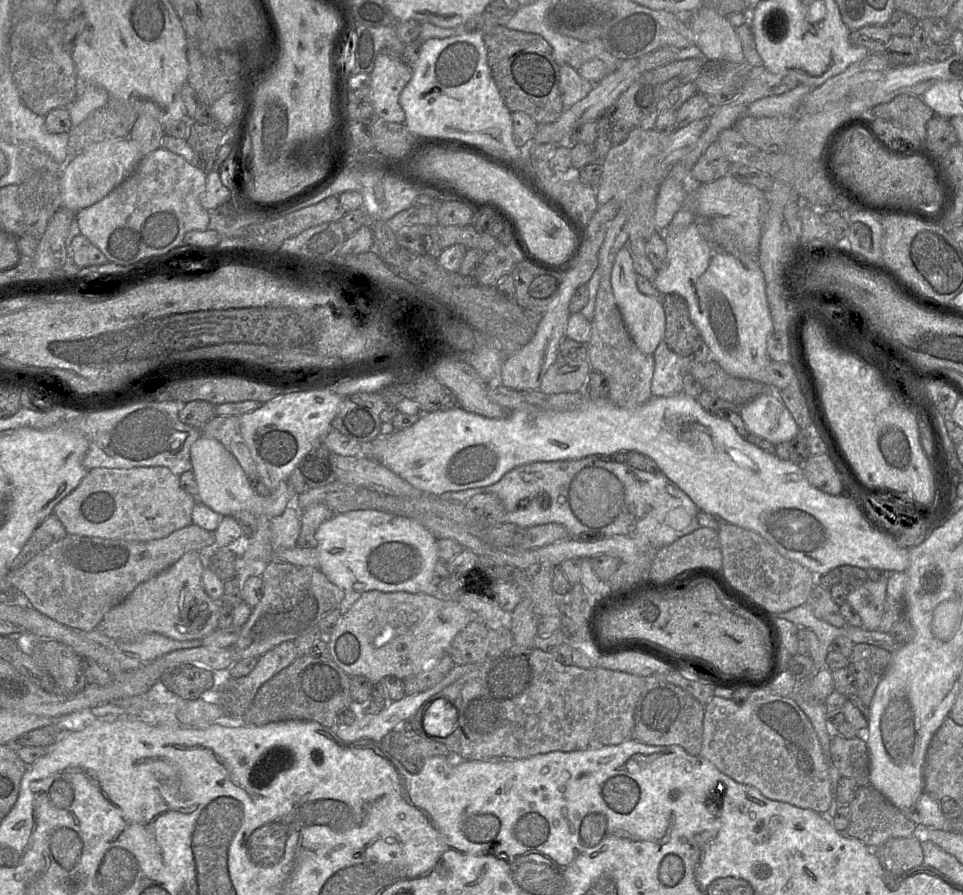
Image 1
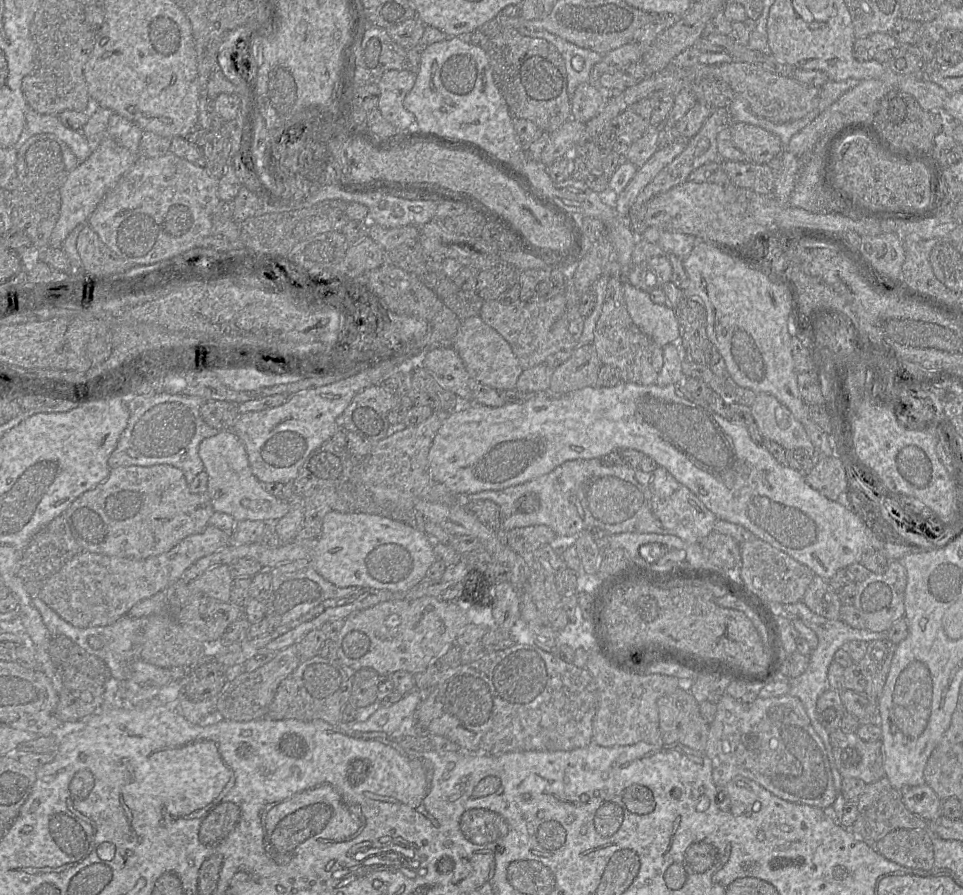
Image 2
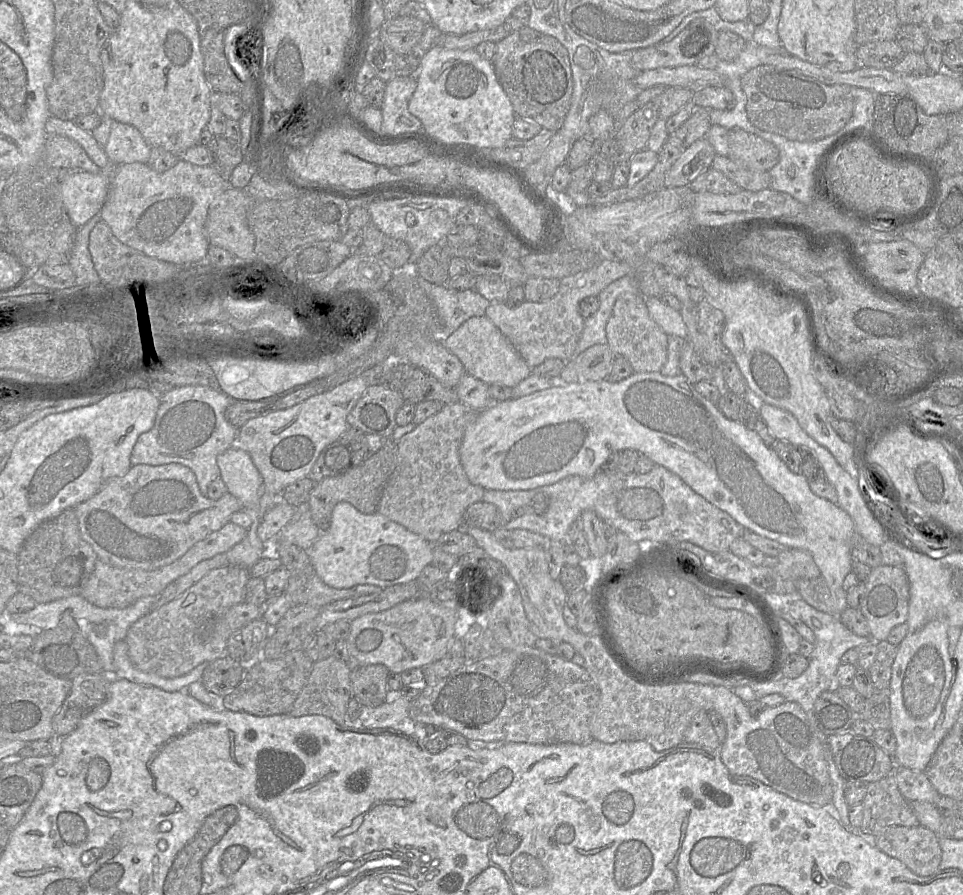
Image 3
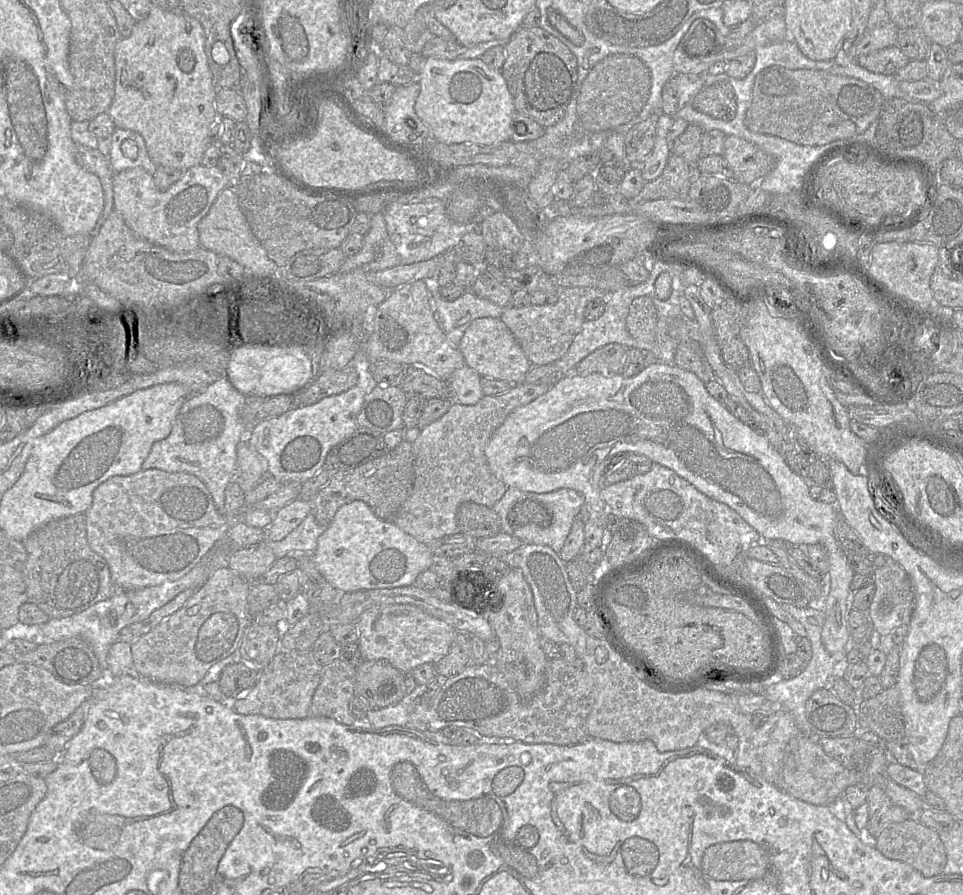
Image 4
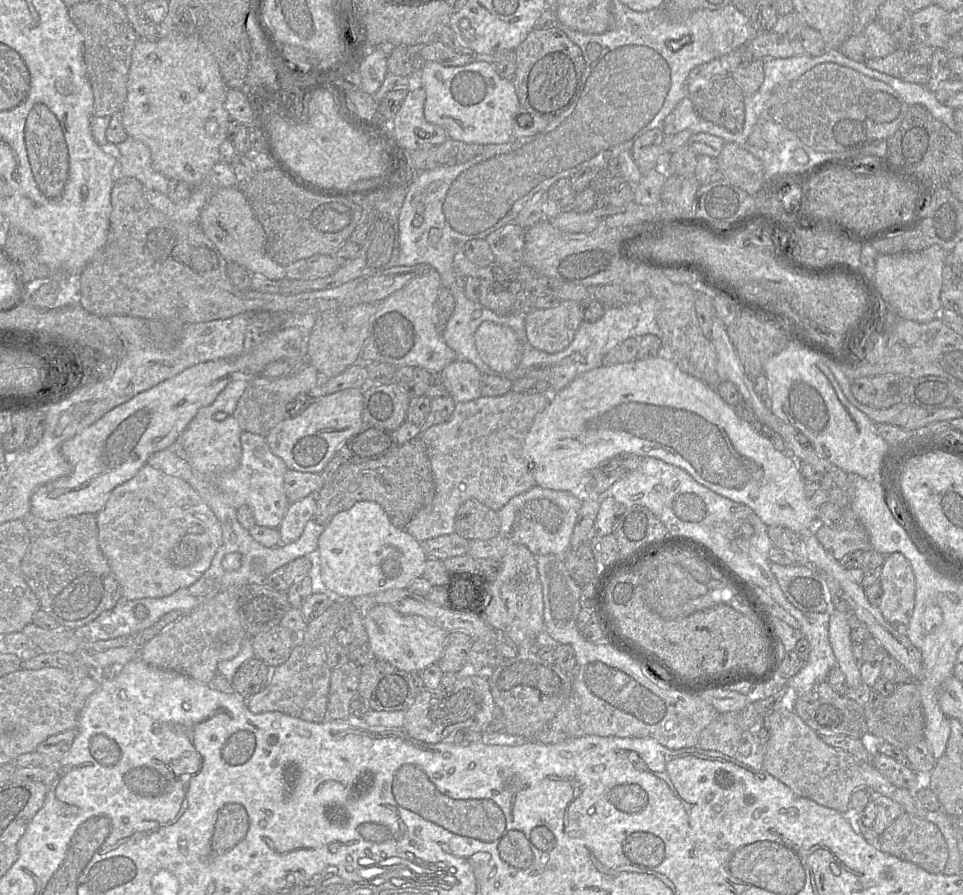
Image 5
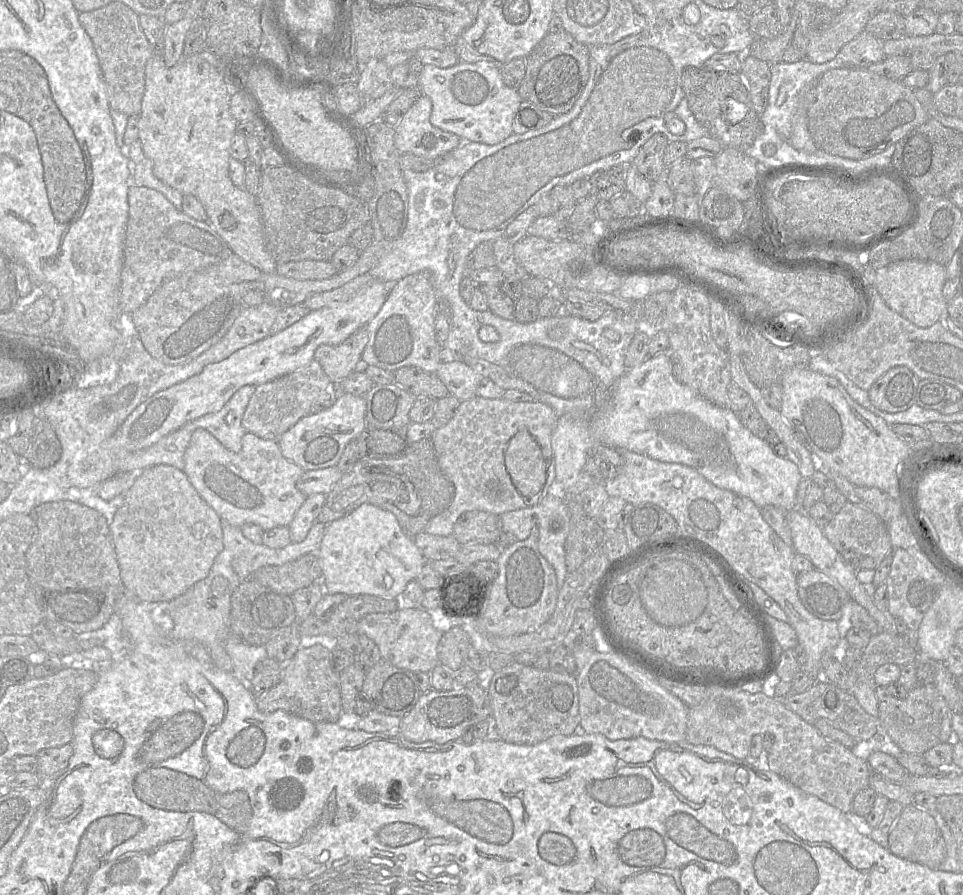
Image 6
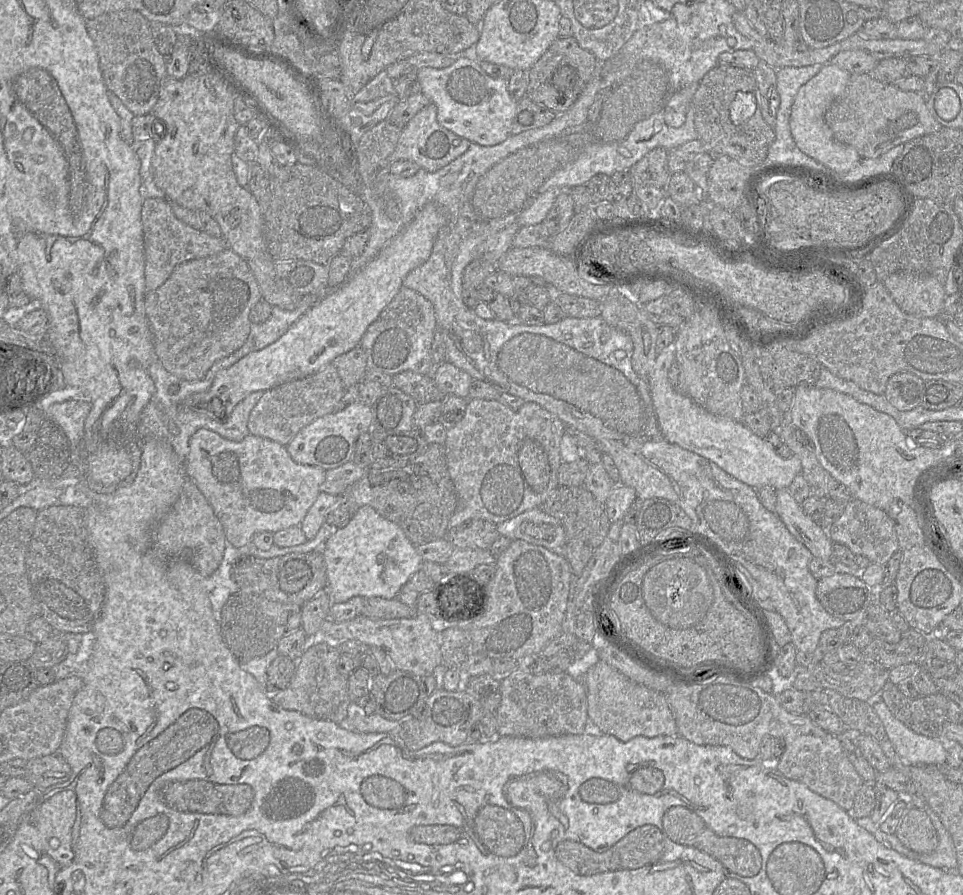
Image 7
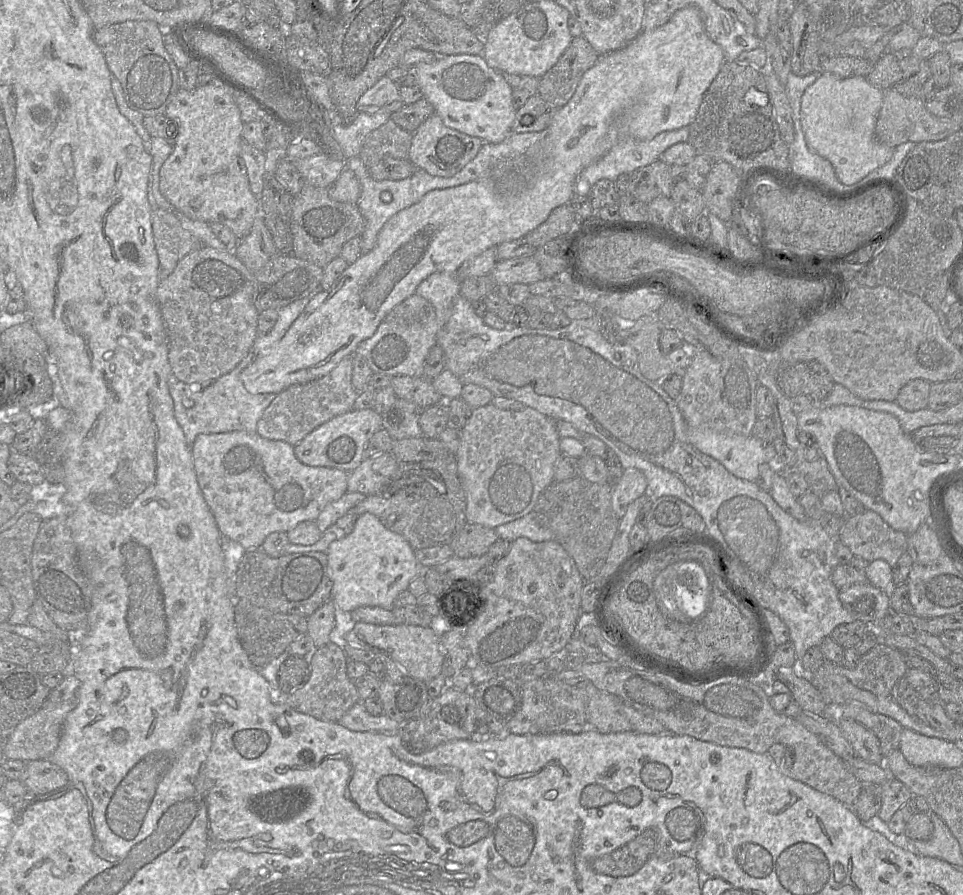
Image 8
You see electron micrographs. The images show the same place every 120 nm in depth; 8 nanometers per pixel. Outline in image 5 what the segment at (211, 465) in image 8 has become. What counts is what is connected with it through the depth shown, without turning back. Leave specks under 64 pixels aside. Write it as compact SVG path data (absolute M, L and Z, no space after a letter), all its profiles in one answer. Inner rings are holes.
M242 432L240 442L239 466L217 476L216 486L235 509L244 505L250 507L257 526L278 528L291 504L284 488L284 475L288 468L281 458L272 453L265 436Z

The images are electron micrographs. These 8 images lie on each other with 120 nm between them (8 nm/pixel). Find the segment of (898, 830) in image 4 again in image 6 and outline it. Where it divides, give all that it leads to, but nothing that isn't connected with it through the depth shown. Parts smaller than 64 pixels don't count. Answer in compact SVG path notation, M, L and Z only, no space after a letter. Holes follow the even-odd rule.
M914 804L904 806L894 826L888 833L888 849L894 855L937 869L946 857L946 844L931 814Z

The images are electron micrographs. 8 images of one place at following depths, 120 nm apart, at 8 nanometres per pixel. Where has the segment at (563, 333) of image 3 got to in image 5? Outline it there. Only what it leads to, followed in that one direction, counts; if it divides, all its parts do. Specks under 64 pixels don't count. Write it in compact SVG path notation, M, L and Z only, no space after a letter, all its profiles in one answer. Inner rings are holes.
M564 300L550 309L534 309L524 317L527 341L537 350L556 354L573 341L583 322L582 303Z

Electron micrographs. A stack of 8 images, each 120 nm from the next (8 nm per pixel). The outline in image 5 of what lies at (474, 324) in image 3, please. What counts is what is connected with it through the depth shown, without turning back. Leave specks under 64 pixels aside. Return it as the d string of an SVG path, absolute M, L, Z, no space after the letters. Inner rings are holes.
M482 322L475 331L475 345L484 363L499 375L508 374L519 362L520 342L508 326Z

